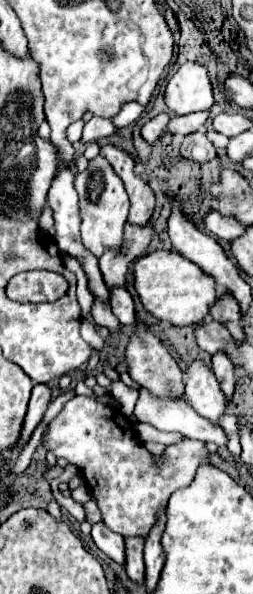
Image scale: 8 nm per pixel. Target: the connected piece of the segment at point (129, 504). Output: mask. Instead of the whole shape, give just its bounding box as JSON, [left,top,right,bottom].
[42,396,208,536]

